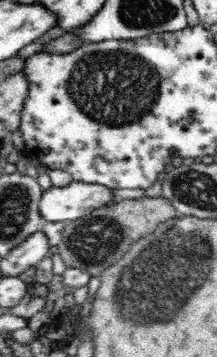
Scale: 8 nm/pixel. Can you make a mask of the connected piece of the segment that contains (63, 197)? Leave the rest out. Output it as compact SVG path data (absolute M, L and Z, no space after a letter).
M72 180L66 187L50 187L42 193L40 214L46 221L74 222L108 208L116 197L114 190L104 185Z

